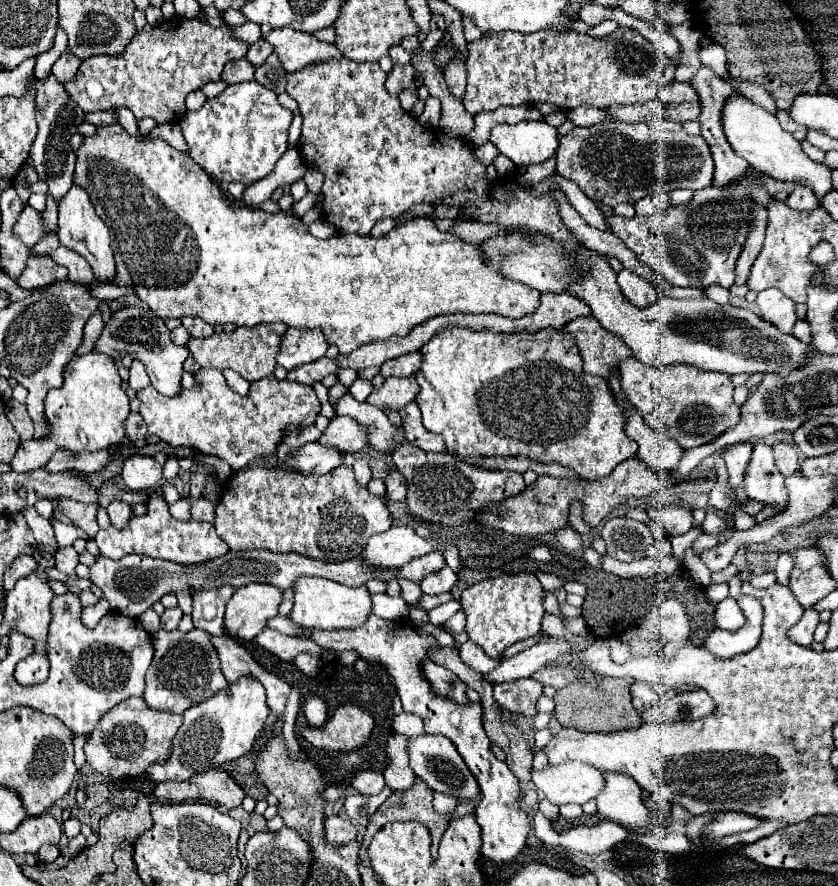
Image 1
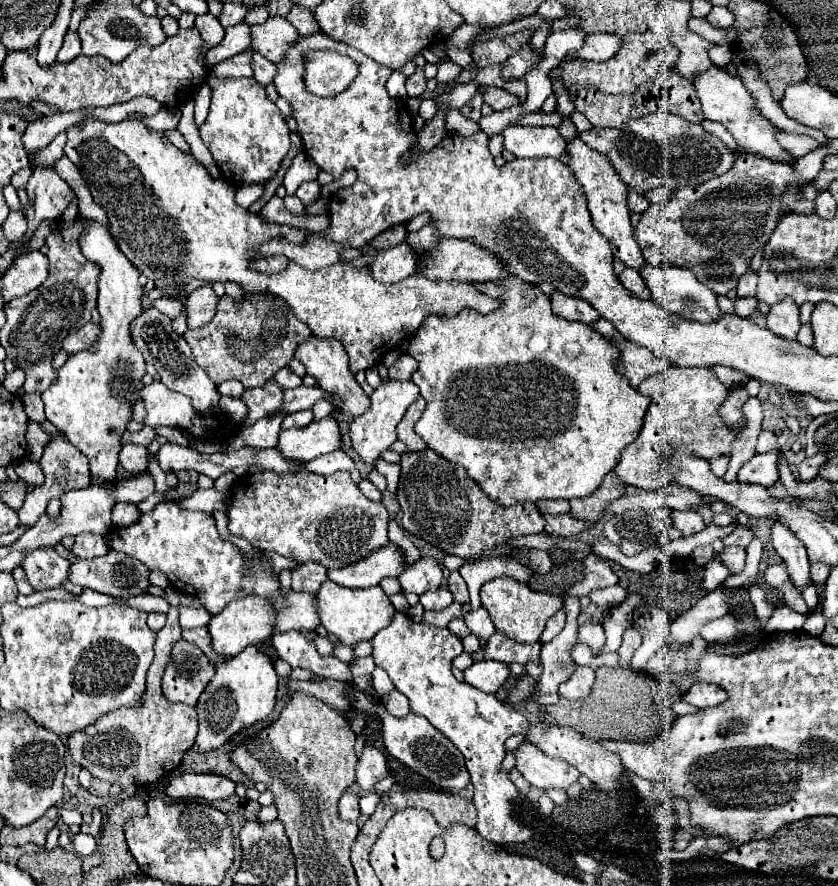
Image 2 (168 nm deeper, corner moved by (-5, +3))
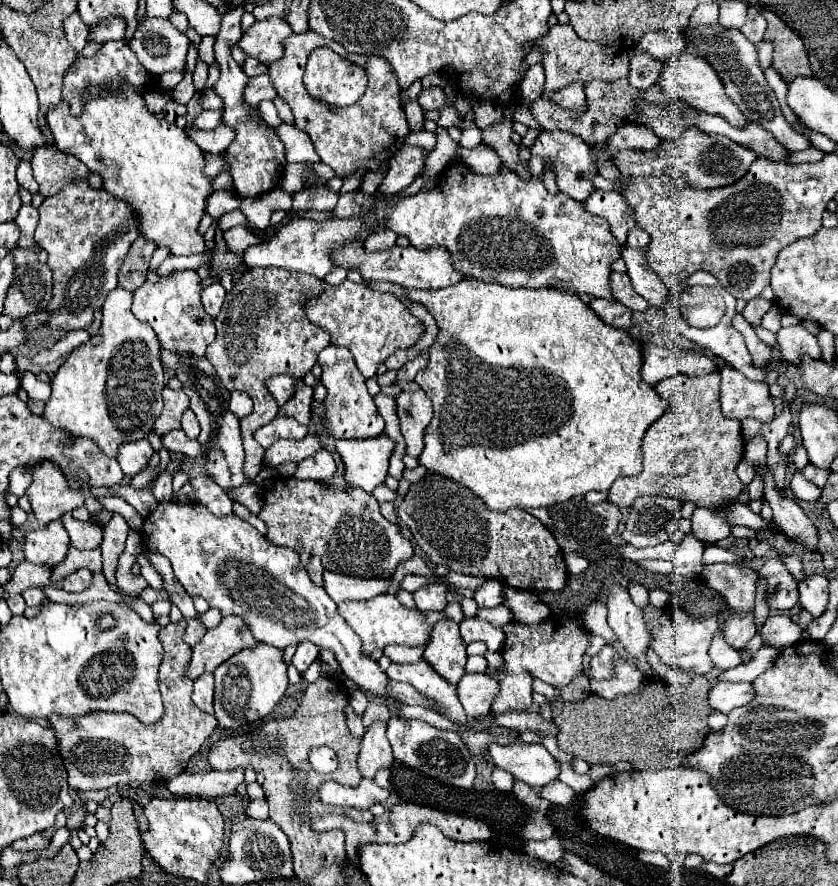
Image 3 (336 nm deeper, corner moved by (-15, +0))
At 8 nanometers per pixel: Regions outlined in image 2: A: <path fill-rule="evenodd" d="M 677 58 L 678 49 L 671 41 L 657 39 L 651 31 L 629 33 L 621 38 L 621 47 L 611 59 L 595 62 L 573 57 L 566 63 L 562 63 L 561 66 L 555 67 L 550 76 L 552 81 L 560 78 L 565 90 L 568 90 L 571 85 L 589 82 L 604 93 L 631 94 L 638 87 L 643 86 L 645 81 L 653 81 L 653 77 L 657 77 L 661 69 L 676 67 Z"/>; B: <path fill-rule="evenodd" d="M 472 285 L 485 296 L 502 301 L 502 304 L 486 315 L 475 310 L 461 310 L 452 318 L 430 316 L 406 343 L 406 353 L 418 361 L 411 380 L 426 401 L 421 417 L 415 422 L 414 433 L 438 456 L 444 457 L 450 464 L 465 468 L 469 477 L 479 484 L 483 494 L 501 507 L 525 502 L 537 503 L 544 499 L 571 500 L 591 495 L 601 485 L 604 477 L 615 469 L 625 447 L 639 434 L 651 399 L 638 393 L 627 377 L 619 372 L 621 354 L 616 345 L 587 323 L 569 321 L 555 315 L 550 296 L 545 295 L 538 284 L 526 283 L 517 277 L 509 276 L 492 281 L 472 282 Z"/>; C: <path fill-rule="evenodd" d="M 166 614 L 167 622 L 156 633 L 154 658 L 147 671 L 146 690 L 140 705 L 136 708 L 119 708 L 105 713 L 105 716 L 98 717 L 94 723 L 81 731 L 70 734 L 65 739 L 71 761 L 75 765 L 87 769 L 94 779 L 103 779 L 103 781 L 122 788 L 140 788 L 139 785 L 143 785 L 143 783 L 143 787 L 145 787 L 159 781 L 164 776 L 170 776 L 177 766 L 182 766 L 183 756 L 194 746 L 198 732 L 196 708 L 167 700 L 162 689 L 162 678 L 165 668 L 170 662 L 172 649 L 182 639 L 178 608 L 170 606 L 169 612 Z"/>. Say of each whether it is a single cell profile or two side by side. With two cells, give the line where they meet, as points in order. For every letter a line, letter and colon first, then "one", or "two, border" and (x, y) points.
A: one
B: one
C: one

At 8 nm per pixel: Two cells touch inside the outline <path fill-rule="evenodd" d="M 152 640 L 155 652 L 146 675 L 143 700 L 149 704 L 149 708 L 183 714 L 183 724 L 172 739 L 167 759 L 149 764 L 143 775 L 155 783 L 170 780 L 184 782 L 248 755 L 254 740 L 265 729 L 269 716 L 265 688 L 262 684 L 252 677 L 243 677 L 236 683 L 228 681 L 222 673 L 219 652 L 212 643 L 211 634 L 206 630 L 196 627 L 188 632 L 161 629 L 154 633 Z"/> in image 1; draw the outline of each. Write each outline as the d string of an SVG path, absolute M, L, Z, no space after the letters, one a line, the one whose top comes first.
M196 627L188 632L161 629L154 633L152 640L155 652L146 675L143 695L149 708L183 714L188 708L215 695L231 693L230 681L222 673L219 652L206 630Z
M252 677L230 682L229 687L229 695L220 693L183 712L183 724L172 739L167 759L149 764L143 775L155 783L184 782L251 752L254 740L265 729L269 716L265 688Z

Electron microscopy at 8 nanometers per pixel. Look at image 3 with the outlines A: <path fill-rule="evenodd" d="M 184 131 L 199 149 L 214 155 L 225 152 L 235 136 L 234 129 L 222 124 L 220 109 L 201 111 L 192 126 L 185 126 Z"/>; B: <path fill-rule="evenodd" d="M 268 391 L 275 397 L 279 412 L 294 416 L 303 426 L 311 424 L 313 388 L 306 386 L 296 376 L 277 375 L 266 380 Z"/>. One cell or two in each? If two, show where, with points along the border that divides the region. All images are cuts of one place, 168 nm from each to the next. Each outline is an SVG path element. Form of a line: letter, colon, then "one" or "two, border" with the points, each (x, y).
A: two, border (221, 124), (219, 123), (209, 130), (191, 126)
B: two, border (300, 382), (295, 385), (295, 390), (291, 397), (279, 406)

